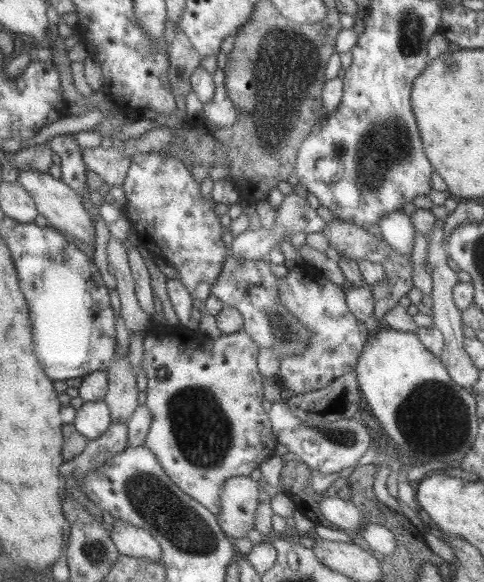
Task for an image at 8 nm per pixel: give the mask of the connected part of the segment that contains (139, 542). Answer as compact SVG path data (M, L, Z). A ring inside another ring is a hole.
M114 519L108 531L108 536L121 555L161 562L161 546L144 529L128 524L126 521Z

